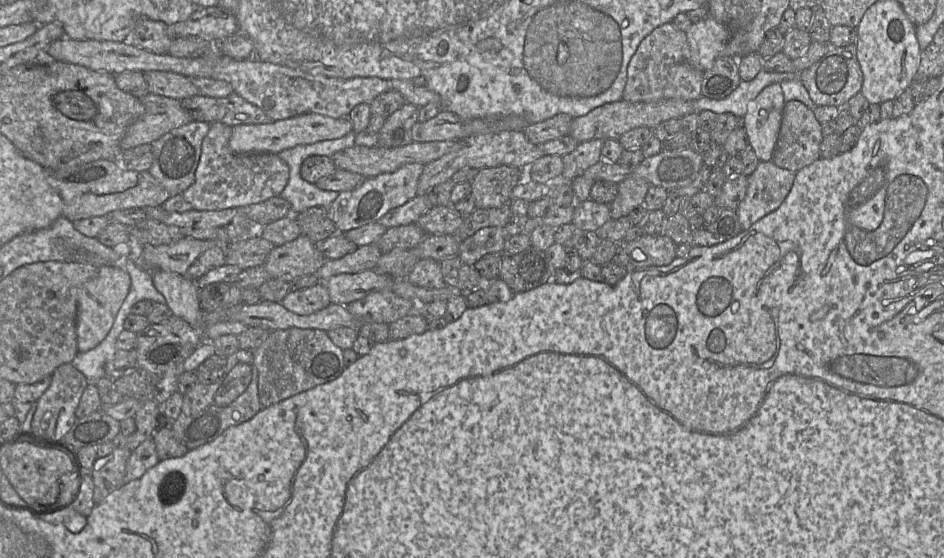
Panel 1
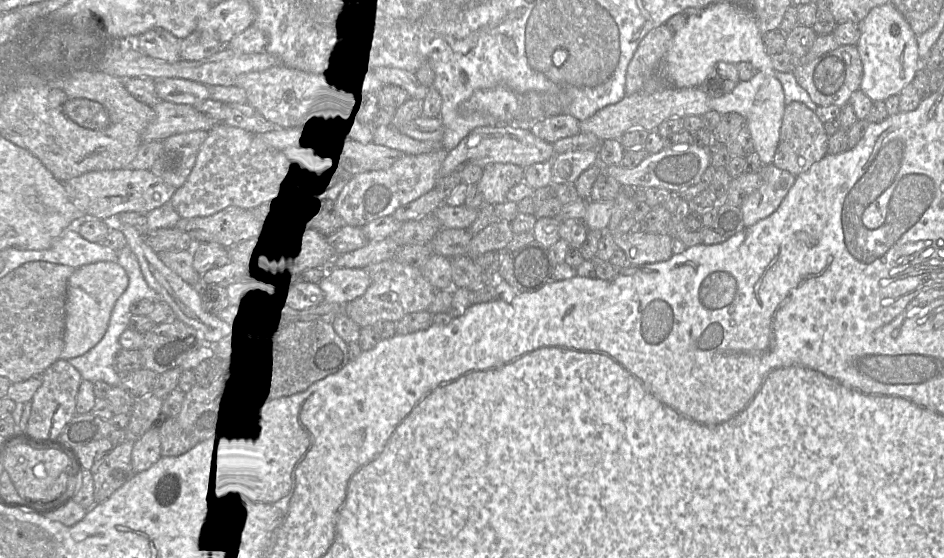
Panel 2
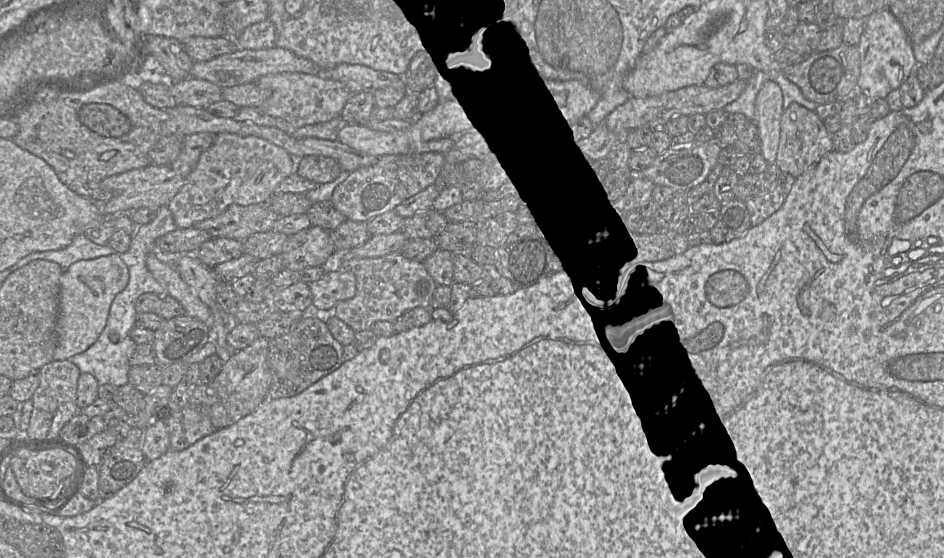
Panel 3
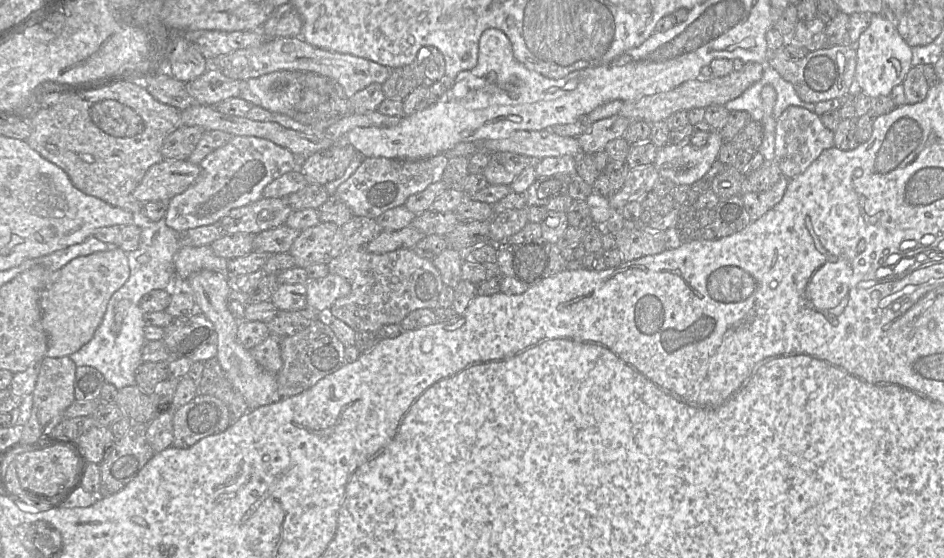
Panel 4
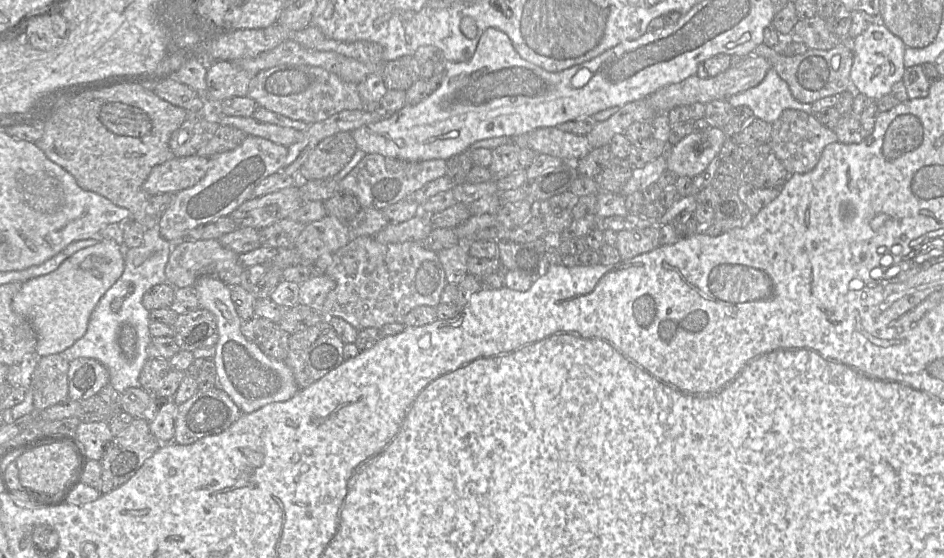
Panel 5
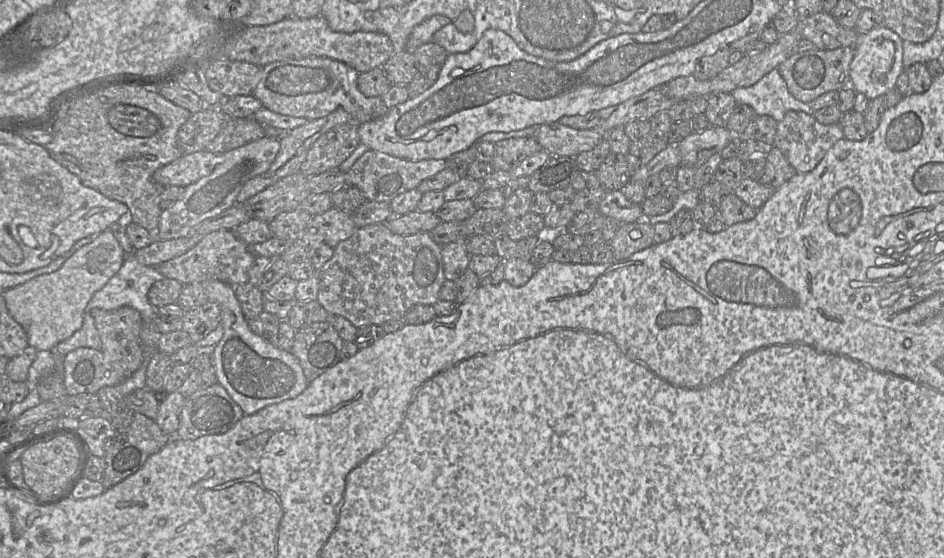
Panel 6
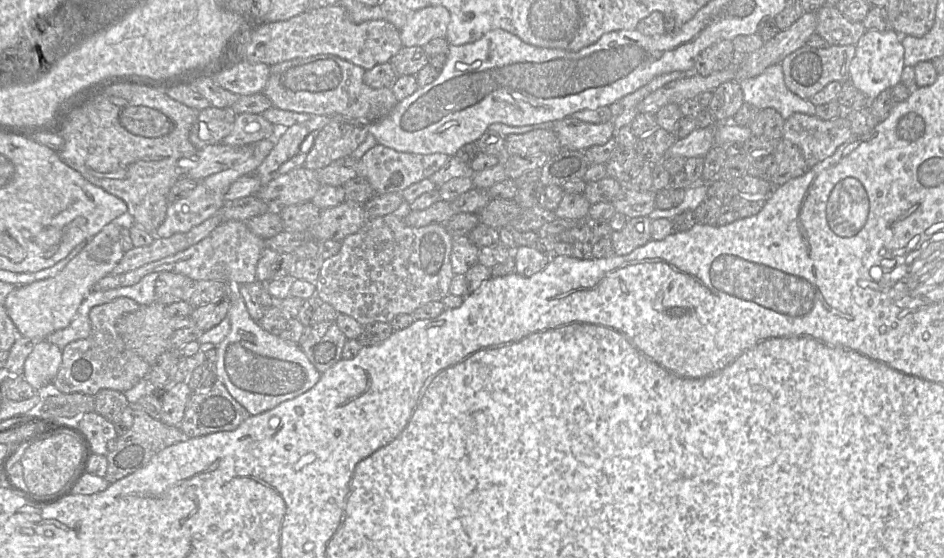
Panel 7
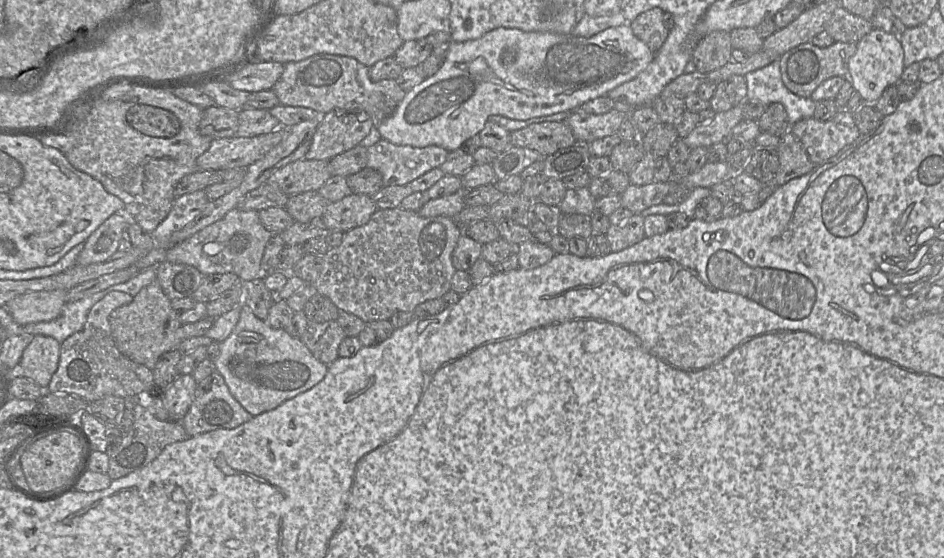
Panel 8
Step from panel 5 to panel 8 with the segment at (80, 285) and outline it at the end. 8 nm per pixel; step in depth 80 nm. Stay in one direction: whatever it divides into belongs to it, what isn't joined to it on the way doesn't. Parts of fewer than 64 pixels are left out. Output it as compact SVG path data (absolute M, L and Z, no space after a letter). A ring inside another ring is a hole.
M121 214L111 215L85 241L76 264L88 266L108 260L117 252L122 233L127 227L128 224ZM67 290L37 291L15 297L5 306L20 325L56 319L66 302Z

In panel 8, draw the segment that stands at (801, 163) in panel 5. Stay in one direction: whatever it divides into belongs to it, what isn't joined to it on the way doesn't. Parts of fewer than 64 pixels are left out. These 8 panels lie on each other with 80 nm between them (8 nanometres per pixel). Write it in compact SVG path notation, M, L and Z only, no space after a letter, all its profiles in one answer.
M840 109L828 120L801 119L792 124L789 131L802 142L814 165L834 157L861 135L853 114L846 109Z

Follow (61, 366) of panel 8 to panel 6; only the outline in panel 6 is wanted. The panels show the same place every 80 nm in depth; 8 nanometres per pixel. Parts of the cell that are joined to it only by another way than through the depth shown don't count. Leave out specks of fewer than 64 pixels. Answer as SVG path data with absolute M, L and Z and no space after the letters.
M123 306L112 311L93 309L91 314L101 339L101 348L81 347L64 356L64 386L67 395L95 394L103 387L117 386L140 368L143 362L139 336L142 318L138 311Z

